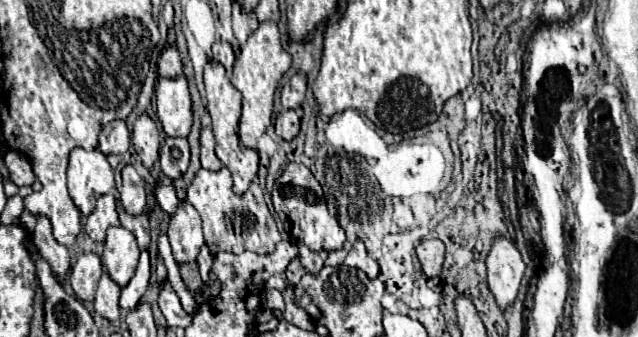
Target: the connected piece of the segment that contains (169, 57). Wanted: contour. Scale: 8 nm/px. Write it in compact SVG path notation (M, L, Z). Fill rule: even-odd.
M176 47L164 49L158 59L157 66L160 77L170 77L170 79L174 79L176 75L182 75L182 61L180 61L178 49L176 49Z

